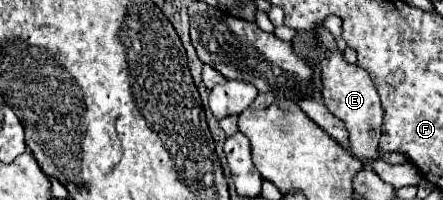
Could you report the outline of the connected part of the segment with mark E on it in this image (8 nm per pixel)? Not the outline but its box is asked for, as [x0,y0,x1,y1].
[320,51,384,165]

